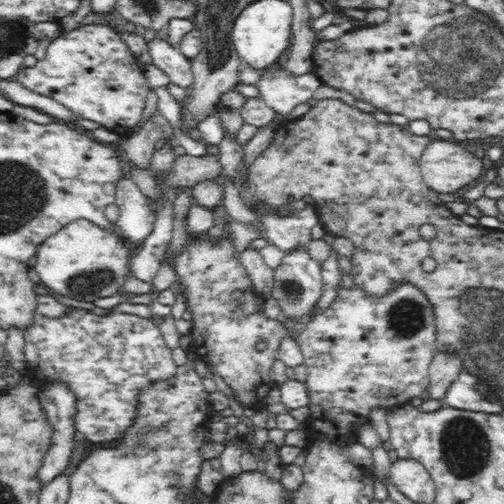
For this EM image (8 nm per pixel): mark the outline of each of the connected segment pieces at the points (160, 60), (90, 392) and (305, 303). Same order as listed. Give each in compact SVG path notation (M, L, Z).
M156 37L147 42L148 52L153 64L163 70L170 78L170 82L182 86L188 92L193 86L193 72L191 59L186 58L180 49L174 48L165 40Z
M39 307L34 310L34 322L32 326L28 326L24 331L24 354L27 362L26 369L30 378L42 384L50 381L62 381L68 385L68 389L72 390L72 394L76 395L77 412L72 416L74 419L74 429L79 437L85 442L102 443L118 440L126 429L133 423L134 417L137 414L138 395L142 389L147 389L152 383L160 382L160 380L168 380L176 374L176 362L172 358L172 347L167 345L162 338L162 333L158 328L157 321L153 319L146 319L134 314L128 313L110 313L109 315L96 315L86 310L74 309L60 318L50 318L42 315Z
M292 249L287 252L283 257L281 264L275 268L273 289L270 296L274 297L276 304L280 305L282 313L286 318L291 321L299 319L304 314L311 314L311 318L315 315L312 314L314 303L322 296L323 291L323 278L321 276L321 266L312 259L306 249Z

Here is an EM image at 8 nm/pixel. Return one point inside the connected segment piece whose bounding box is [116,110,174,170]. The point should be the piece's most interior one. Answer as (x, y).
(138, 148)

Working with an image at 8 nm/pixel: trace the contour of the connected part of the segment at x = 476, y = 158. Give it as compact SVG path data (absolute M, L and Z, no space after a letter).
M434 137L434 141L430 146L426 146L422 154L419 169L422 172L423 182L436 194L442 192L458 195L464 186L483 176L487 163L481 153L469 152L464 147L457 146L452 139L447 141Z

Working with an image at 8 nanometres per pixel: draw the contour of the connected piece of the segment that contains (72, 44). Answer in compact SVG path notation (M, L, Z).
M89 24L62 33L50 41L44 58L34 66L23 66L12 78L30 91L41 96L56 100L68 108L74 115L100 123L114 133L128 133L129 129L139 124L142 112L146 106L146 99L150 91L148 79L144 76L144 68L138 62L136 55L120 39L119 33L108 25Z

